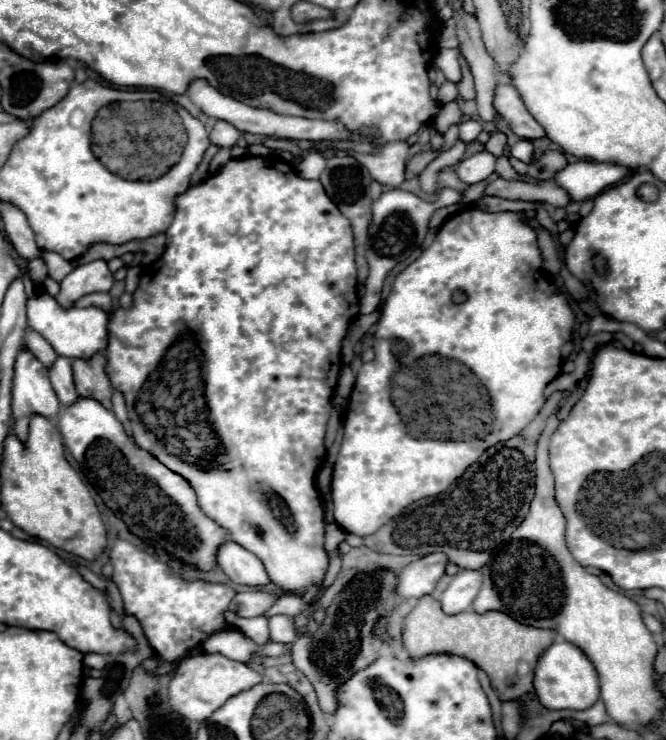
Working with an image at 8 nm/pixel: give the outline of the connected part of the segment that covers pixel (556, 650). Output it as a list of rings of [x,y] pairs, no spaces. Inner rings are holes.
[[[554,642],[536,666],[534,688],[538,700],[550,710],[588,710],[600,698],[598,674],[588,656],[570,642]]]

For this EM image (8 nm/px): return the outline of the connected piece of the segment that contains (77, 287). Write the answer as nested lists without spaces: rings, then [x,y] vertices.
[[[96,260],[84,266],[76,266],[62,282],[56,302],[62,308],[72,308],[76,300],[90,292],[108,292],[114,284],[114,276],[108,270],[106,262]]]

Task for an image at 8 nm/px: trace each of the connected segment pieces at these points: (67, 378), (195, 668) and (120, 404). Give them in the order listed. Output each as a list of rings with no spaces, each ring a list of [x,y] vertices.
[[[60,356],[54,362],[54,366],[50,368],[50,380],[62,406],[72,406],[74,402],[80,400],[80,396],[76,394],[76,386],[72,382],[72,366],[68,358]]]
[[[200,652],[200,654],[190,654],[190,656],[184,656],[180,662],[178,662],[178,668],[174,672],[174,678],[170,680],[170,688],[168,688],[168,694],[170,694],[170,702],[172,702],[172,708],[182,714],[184,718],[188,720],[194,720],[194,722],[204,722],[210,718],[210,714],[214,714],[228,698],[244,692],[244,690],[250,690],[252,686],[260,684],[264,678],[262,674],[258,674],[254,668],[250,668],[248,664],[244,662],[236,662],[236,660],[230,660],[222,654],[206,654],[206,652]]]
[[[114,390],[112,394],[112,412],[116,414],[116,418],[124,424],[124,430],[128,436],[132,436],[132,430],[130,430],[130,422],[128,422],[128,416],[126,416],[126,404],[124,404],[124,394]]]

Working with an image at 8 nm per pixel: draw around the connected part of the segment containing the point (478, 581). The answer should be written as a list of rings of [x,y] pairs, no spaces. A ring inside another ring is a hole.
[[[462,570],[452,576],[450,586],[442,592],[440,604],[446,614],[458,614],[472,606],[478,590],[482,586],[482,572],[480,570]]]

